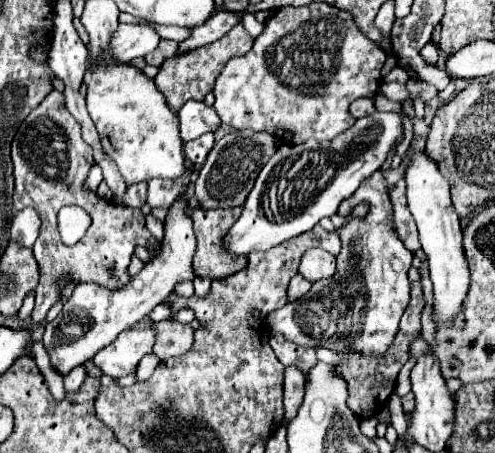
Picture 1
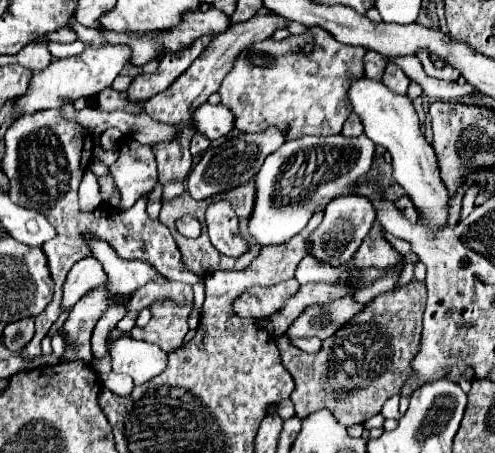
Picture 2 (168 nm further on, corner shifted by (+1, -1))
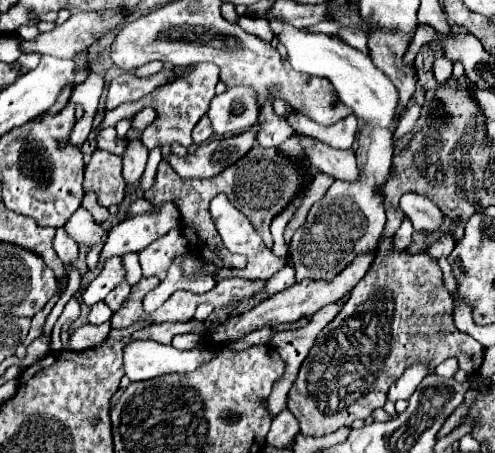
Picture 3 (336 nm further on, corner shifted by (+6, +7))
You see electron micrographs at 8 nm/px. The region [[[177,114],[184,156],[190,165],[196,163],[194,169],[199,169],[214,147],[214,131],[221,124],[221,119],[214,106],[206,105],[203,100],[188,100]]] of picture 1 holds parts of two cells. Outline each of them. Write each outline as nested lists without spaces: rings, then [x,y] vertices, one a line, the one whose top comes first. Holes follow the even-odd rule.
[[[188,100],[177,114],[180,137],[183,142],[196,139],[204,133],[214,132],[221,124],[214,106],[206,105],[203,100]]]
[[[214,132],[204,133],[196,139],[191,141],[183,142],[184,156],[187,158],[188,163],[196,163],[194,169],[201,168],[207,159],[207,155],[211,152],[212,147],[214,147]]]

